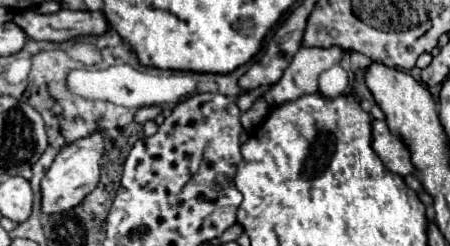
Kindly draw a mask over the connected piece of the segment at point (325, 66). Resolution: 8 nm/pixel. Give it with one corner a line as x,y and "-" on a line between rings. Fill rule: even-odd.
299,48
293,62
287,66
283,76
263,94
263,100
277,108
289,100
297,100
303,94
317,92
317,78
329,70
343,56
341,48

